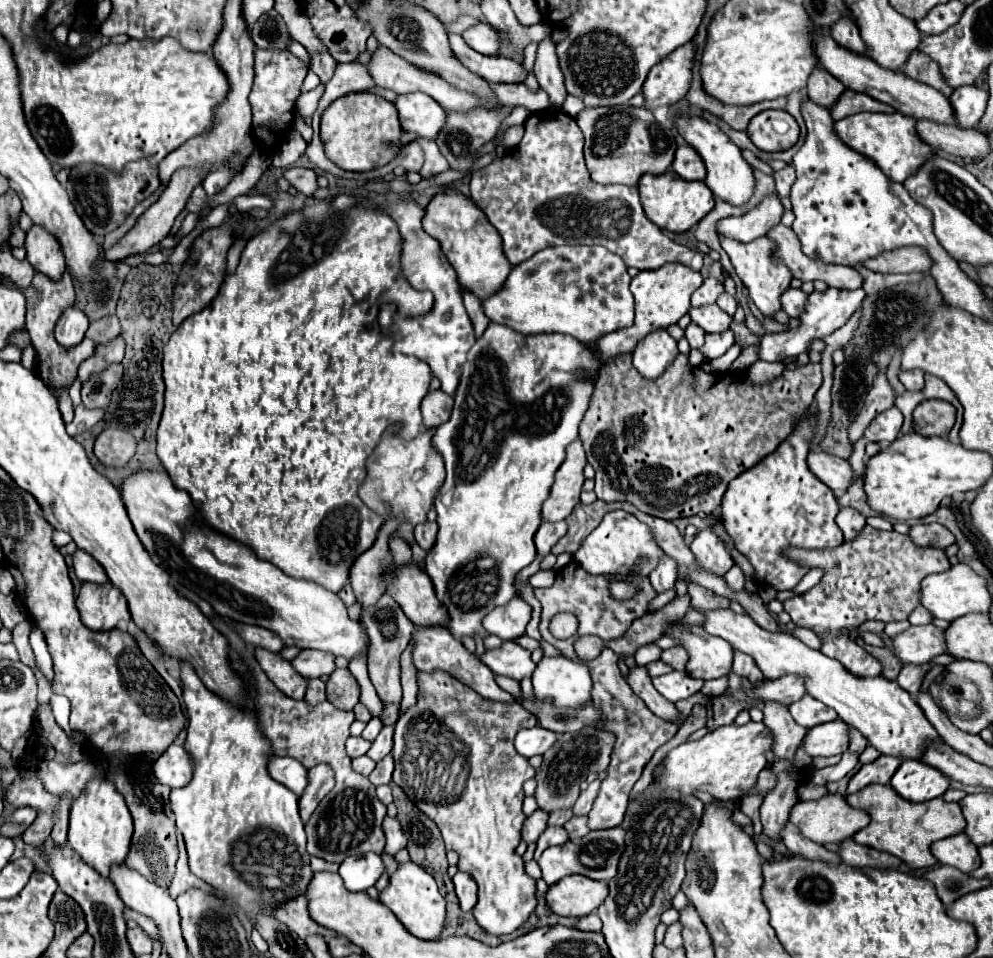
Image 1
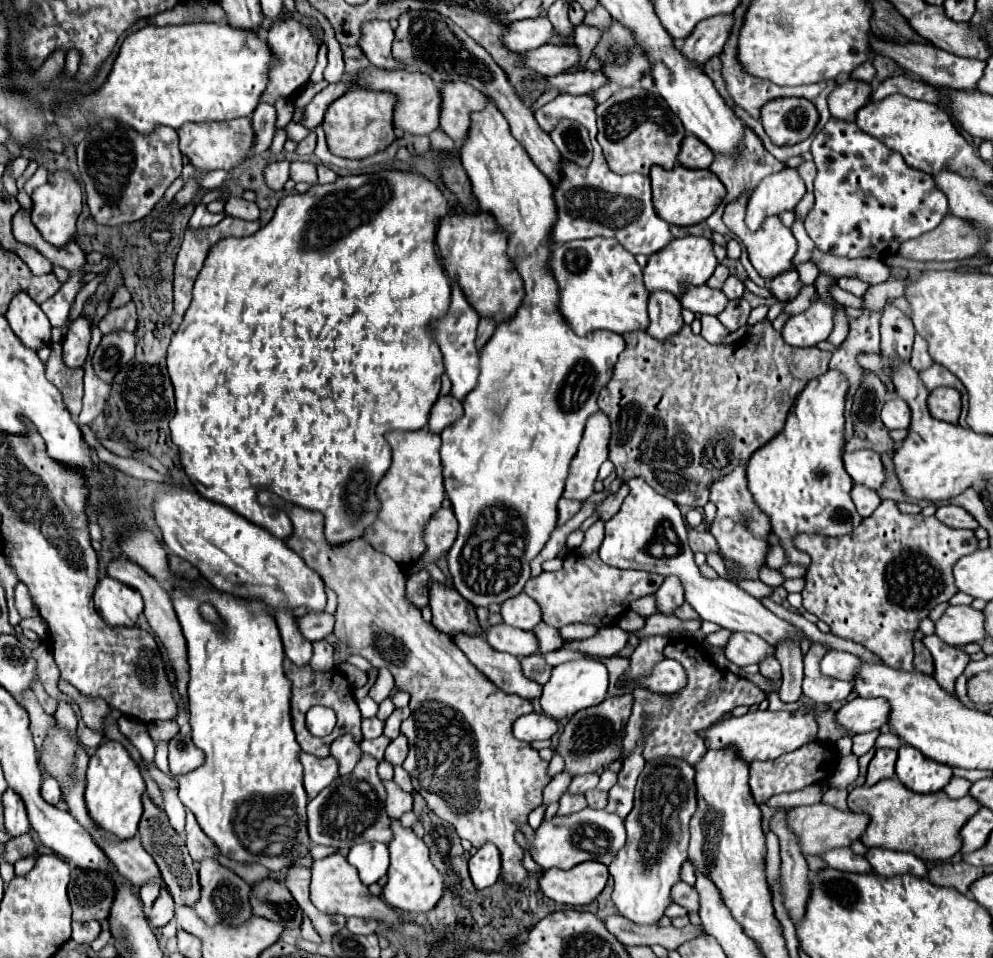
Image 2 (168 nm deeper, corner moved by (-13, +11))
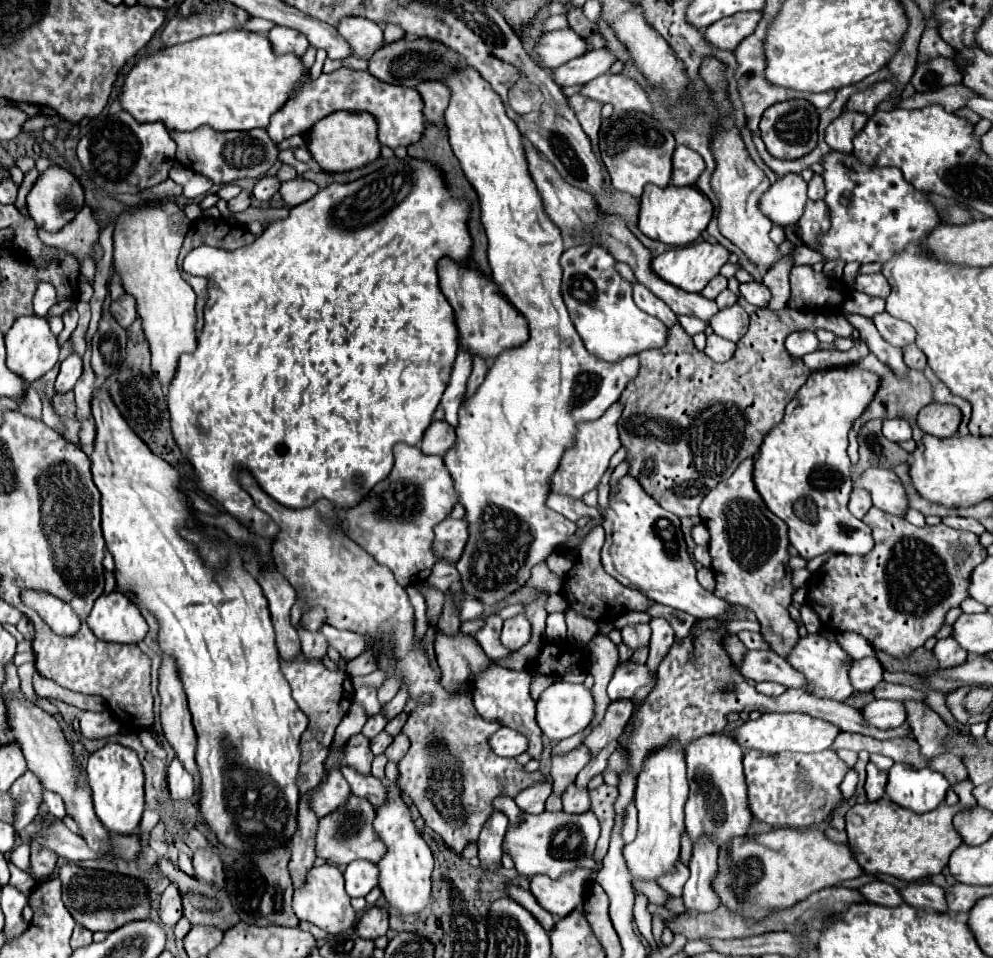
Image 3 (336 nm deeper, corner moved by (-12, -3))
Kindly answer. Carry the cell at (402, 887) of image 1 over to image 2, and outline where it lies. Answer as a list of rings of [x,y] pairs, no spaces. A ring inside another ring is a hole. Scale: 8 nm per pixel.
[[[395,819],[391,821],[391,827],[393,827],[395,837],[389,843],[391,865],[389,865],[389,873],[387,873],[389,881],[383,887],[383,897],[391,907],[395,907],[399,911],[427,913],[441,901],[443,891],[445,891],[445,879],[431,863],[427,845],[419,837],[415,837],[415,833],[411,829],[403,829],[401,823]]]

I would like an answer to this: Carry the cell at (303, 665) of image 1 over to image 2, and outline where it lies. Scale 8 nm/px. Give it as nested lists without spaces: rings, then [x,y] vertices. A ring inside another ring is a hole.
[[[259,491],[259,501],[275,507],[285,507],[293,523],[293,537],[287,539],[287,545],[311,567],[315,569],[325,585],[333,589],[339,597],[335,611],[335,655],[339,661],[347,661],[351,655],[361,655],[371,661],[377,669],[389,669],[395,681],[403,681],[403,687],[411,693],[409,709],[411,717],[401,723],[401,733],[409,741],[409,755],[403,763],[403,769],[411,775],[413,789],[421,793],[431,811],[449,821],[461,839],[471,841],[475,849],[483,843],[493,843],[501,853],[501,881],[505,885],[521,883],[529,877],[529,871],[523,867],[523,847],[517,843],[515,835],[521,831],[519,825],[527,823],[527,815],[541,805],[543,787],[547,779],[547,761],[527,743],[513,737],[511,729],[515,719],[533,711],[533,703],[519,695],[509,695],[495,687],[471,661],[461,653],[461,649],[441,633],[431,623],[425,623],[421,611],[405,599],[405,571],[387,555],[375,551],[367,545],[365,539],[355,539],[341,547],[331,547],[323,535],[323,515],[317,511],[303,509],[293,503],[285,503],[273,493]]]

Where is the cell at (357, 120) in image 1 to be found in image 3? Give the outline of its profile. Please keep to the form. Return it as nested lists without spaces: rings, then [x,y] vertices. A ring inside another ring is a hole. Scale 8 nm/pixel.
[[[332,113],[320,119],[306,135],[306,147],[312,159],[326,173],[344,173],[380,157],[380,143],[376,137],[378,125],[372,115],[366,113]]]

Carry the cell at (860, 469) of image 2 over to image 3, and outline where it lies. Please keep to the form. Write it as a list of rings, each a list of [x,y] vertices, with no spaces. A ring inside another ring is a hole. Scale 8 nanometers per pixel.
[[[870,469],[864,475],[860,475],[856,483],[860,487],[866,487],[872,493],[874,507],[878,507],[890,515],[904,517],[906,511],[910,509],[906,489],[894,471]]]

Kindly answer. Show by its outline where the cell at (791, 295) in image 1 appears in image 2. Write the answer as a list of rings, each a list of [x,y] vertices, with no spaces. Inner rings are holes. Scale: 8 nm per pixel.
[[[791,269],[791,271],[787,271],[787,273],[781,273],[779,277],[775,277],[775,281],[769,283],[771,293],[773,293],[779,301],[783,301],[783,303],[793,301],[803,287],[805,287],[805,285],[801,283],[801,279],[799,279],[799,275],[797,275],[795,269]]]

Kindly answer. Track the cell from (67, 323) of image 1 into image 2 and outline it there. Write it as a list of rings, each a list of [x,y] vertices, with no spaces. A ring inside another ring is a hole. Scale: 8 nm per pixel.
[[[77,317],[71,321],[69,331],[63,339],[63,361],[69,367],[81,367],[87,359],[91,339],[91,321],[87,317]]]

